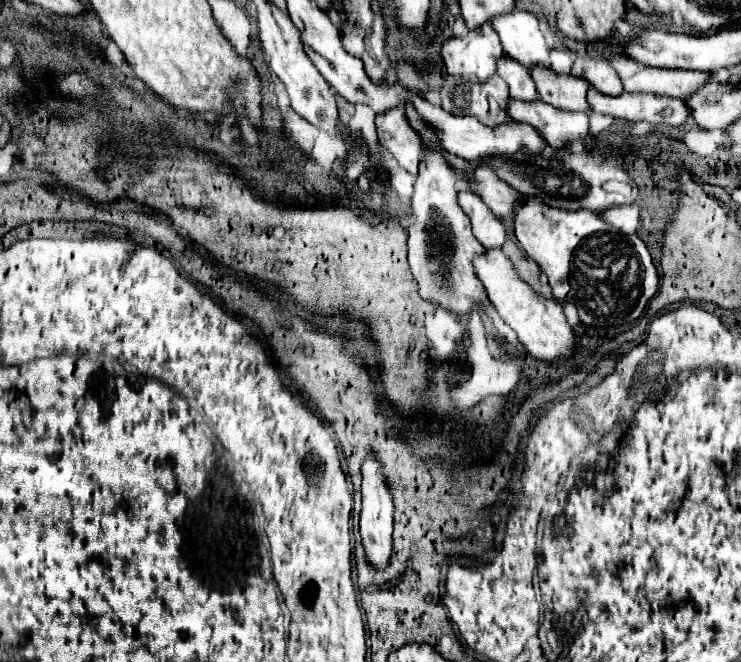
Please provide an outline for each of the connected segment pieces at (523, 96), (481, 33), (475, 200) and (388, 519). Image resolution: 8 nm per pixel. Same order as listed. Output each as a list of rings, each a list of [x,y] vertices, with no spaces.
[[[503,61],[503,65],[499,65],[499,75],[507,81],[509,85],[509,93],[513,99],[519,101],[537,101],[539,99],[539,91],[535,87],[535,81],[531,79],[531,71],[523,65],[519,65],[517,61]]]
[[[487,23],[481,25],[479,29],[469,31],[467,37],[453,37],[447,43],[443,43],[443,59],[445,59],[445,67],[449,75],[473,75],[477,77],[481,83],[487,81],[489,77],[493,77],[497,73],[497,63],[501,59],[505,59],[505,51],[501,47],[501,41],[495,33],[495,29]]]
[[[463,189],[457,193],[459,207],[467,213],[473,225],[473,235],[479,239],[481,245],[487,249],[497,249],[505,243],[505,227],[499,217],[485,205],[485,201],[477,195],[471,193],[469,189]]]
[[[367,457],[363,467],[363,485],[361,485],[361,493],[363,493],[363,509],[361,509],[361,541],[363,541],[363,549],[365,549],[365,557],[367,563],[377,571],[387,569],[389,559],[391,559],[391,545],[393,545],[393,501],[391,495],[387,491],[385,485],[385,473],[381,469],[381,463],[375,461],[373,457]]]

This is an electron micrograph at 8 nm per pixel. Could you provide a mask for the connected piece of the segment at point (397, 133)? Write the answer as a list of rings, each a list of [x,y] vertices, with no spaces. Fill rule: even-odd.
[[[401,107],[385,111],[377,115],[375,123],[377,123],[379,143],[399,161],[399,165],[405,171],[415,175],[419,171],[419,163],[425,147],[419,133],[411,129],[405,111]]]

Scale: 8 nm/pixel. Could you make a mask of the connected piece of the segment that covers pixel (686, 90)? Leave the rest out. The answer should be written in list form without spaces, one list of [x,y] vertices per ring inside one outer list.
[[[645,67],[637,75],[625,79],[623,87],[629,93],[655,93],[655,95],[671,95],[687,99],[711,79],[713,75],[707,71]]]

